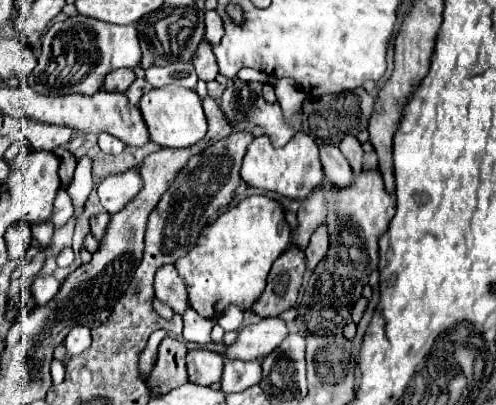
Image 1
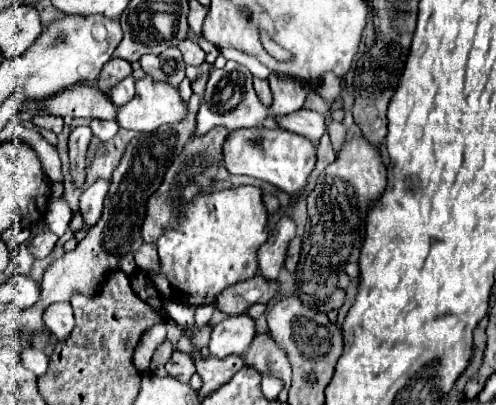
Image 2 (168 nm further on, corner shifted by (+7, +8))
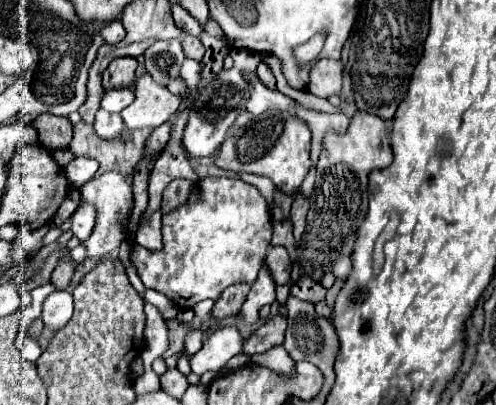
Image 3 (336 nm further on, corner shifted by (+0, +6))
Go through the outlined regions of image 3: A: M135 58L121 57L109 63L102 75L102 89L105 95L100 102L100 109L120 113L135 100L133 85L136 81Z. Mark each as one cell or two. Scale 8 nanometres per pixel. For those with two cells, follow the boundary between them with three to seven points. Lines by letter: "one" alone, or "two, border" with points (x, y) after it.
A: two, border (132, 87), (112, 87), (105, 91)

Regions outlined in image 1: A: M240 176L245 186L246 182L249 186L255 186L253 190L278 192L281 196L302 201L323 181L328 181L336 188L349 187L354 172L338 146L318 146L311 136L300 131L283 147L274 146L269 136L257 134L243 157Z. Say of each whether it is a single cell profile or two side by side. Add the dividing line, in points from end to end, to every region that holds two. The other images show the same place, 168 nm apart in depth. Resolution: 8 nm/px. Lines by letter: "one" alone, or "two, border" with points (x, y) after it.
A: two, border (319, 146), (319, 159), (324, 180)

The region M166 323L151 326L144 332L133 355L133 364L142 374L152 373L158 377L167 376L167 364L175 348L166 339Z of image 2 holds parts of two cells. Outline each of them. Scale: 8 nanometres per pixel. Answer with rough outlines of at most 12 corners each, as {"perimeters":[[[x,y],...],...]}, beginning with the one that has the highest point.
{"perimeters":[[[166,323],[144,332],[133,355],[142,374],[156,347],[166,339]],[[165,339],[156,347],[149,373],[167,376],[167,364],[175,348]]]}

